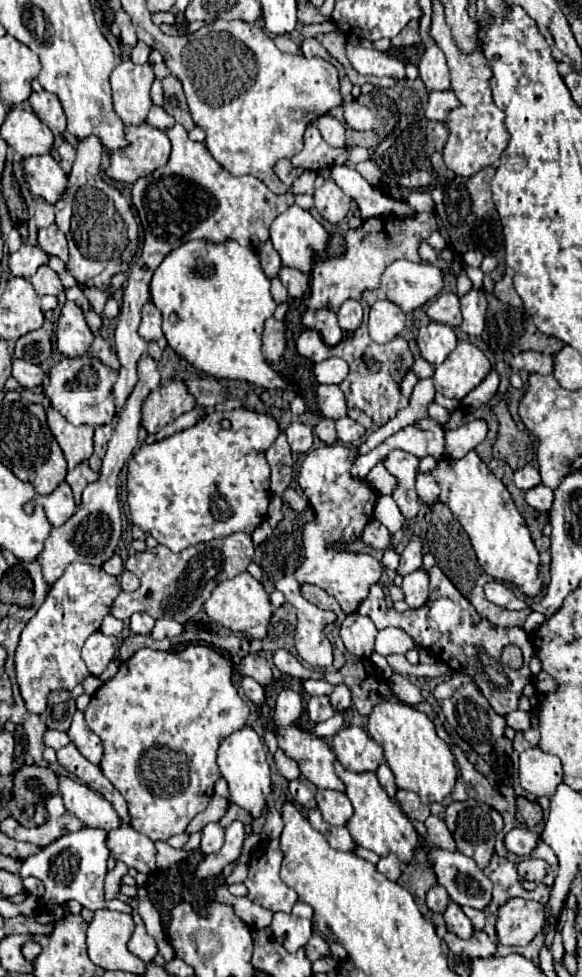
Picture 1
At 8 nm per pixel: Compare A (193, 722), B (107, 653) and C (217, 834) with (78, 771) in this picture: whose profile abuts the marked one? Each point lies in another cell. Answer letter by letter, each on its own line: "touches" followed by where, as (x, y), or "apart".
A: touches (117, 790)
B: apart
C: apart

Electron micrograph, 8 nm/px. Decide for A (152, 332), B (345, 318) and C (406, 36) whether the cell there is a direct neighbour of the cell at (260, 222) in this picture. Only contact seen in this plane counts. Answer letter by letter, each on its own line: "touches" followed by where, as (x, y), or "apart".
A: touches (139, 322)
B: apart
C: apart

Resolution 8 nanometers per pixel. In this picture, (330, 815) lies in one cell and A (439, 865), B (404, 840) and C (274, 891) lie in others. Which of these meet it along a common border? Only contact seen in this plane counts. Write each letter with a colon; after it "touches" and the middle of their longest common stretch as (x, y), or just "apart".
A: apart
B: touches (351, 806)
C: apart

